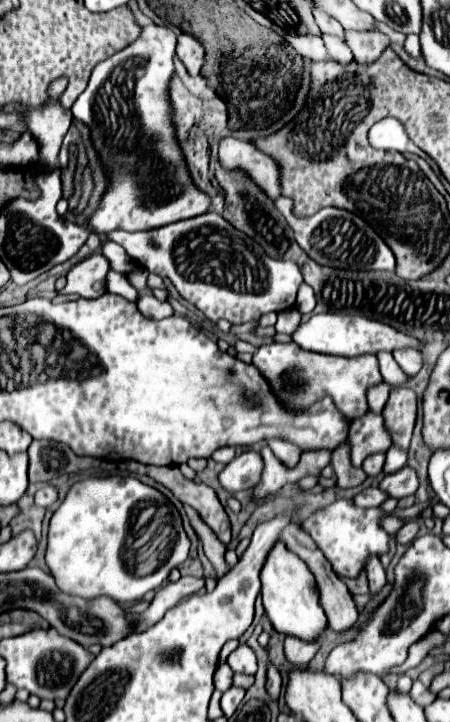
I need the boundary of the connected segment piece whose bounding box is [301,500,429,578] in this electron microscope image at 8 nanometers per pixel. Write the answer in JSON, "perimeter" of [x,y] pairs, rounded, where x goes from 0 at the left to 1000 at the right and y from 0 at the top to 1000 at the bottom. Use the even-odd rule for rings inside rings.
{"perimeter":[[[744,693],[740,698],[696,709],[687,717],[669,723],[678,737],[700,748],[704,759],[722,767],[722,773],[736,778],[740,792],[762,801],[793,801],[807,789],[811,781],[824,770],[851,770],[864,767],[864,753],[869,742],[856,737],[847,729],[847,720],[856,715],[873,717],[922,717],[944,701],[953,698],[931,698],[913,704],[878,704],[869,709],[856,709],[847,701],[838,704],[802,704],[784,693]]]}

